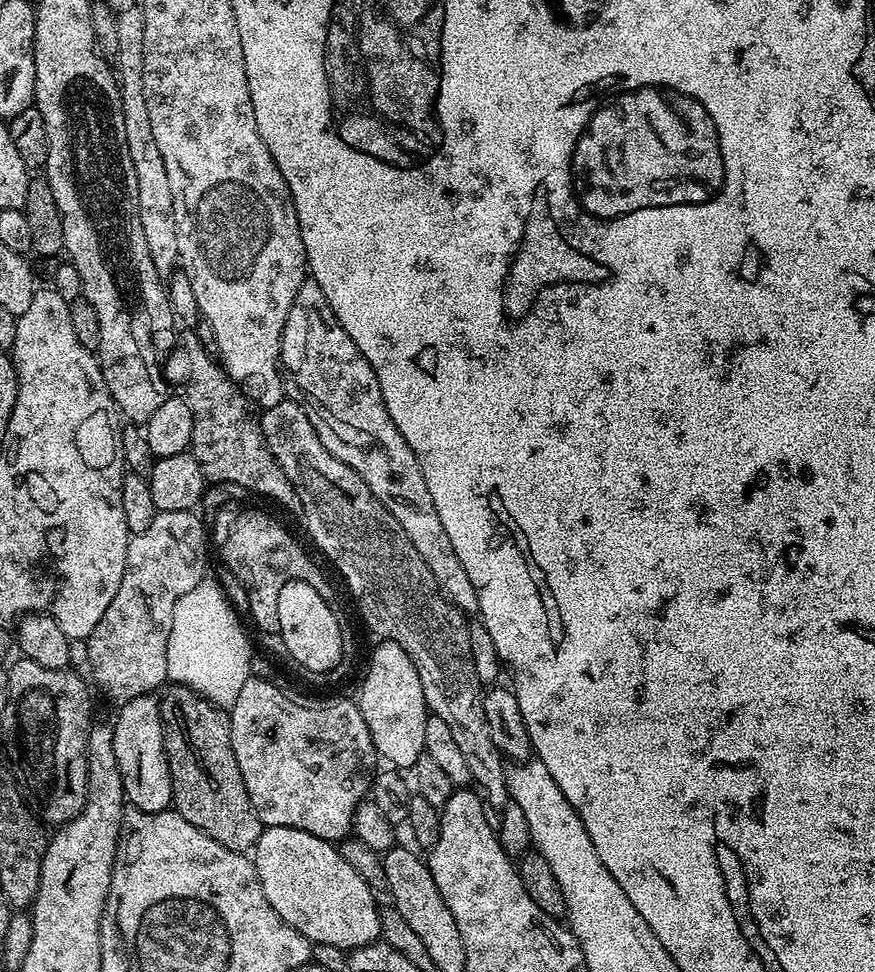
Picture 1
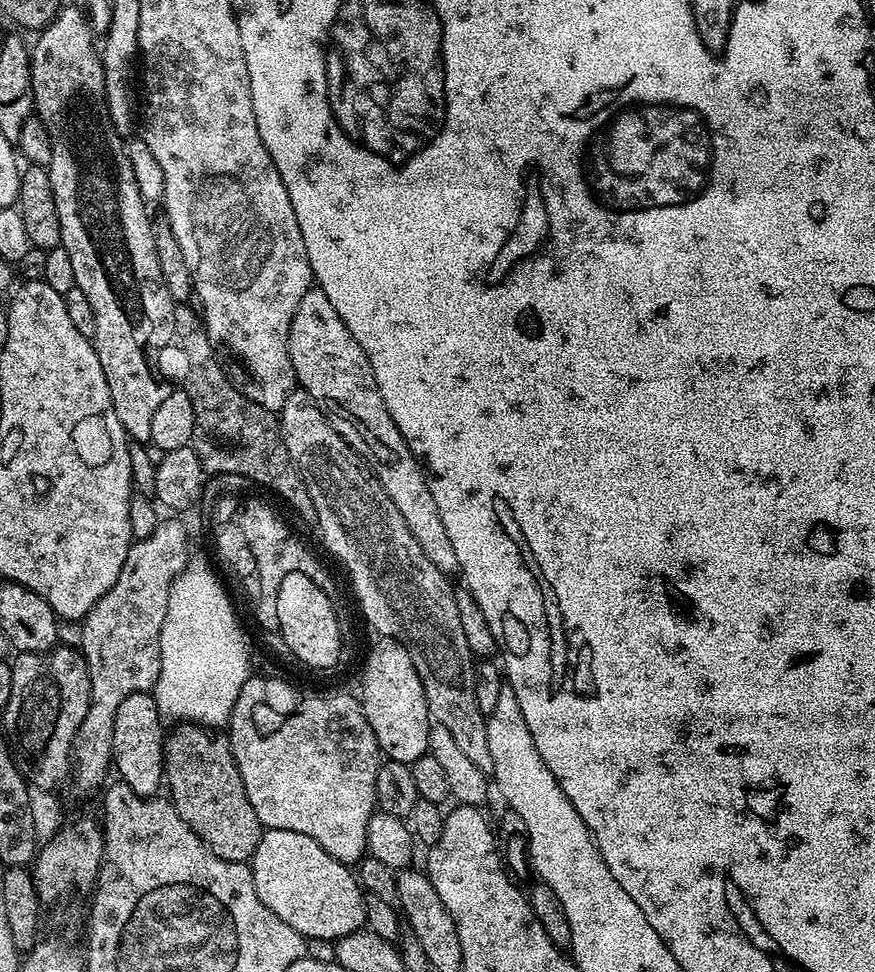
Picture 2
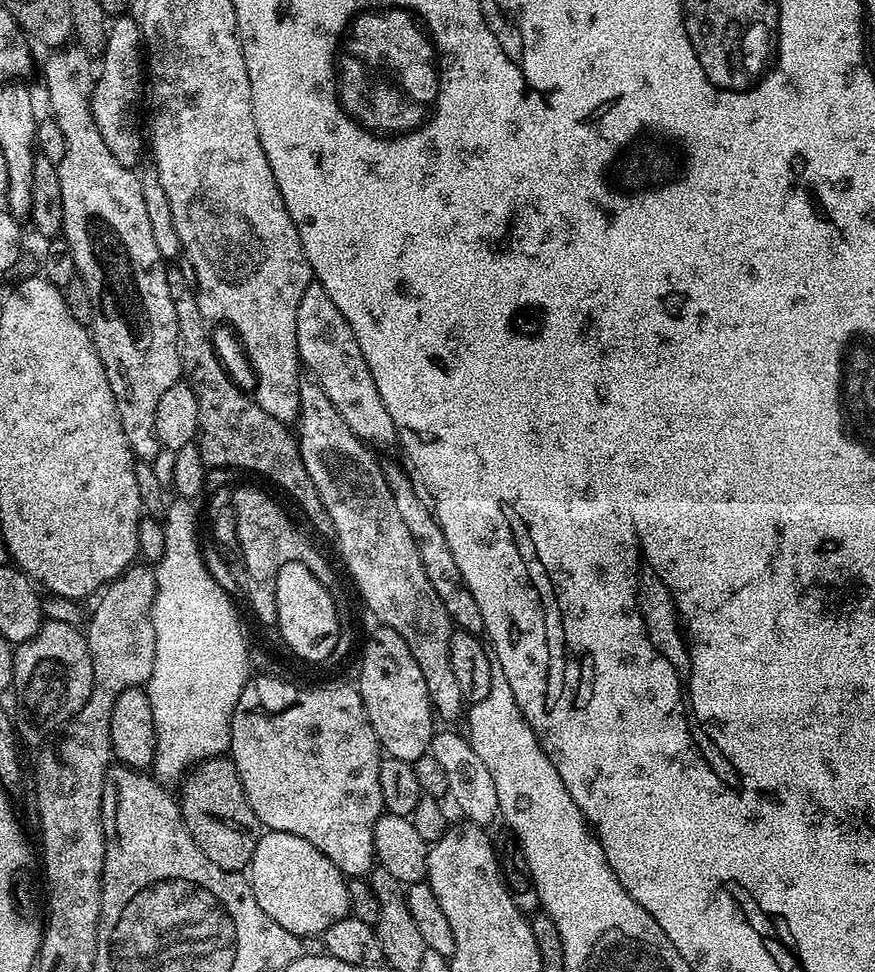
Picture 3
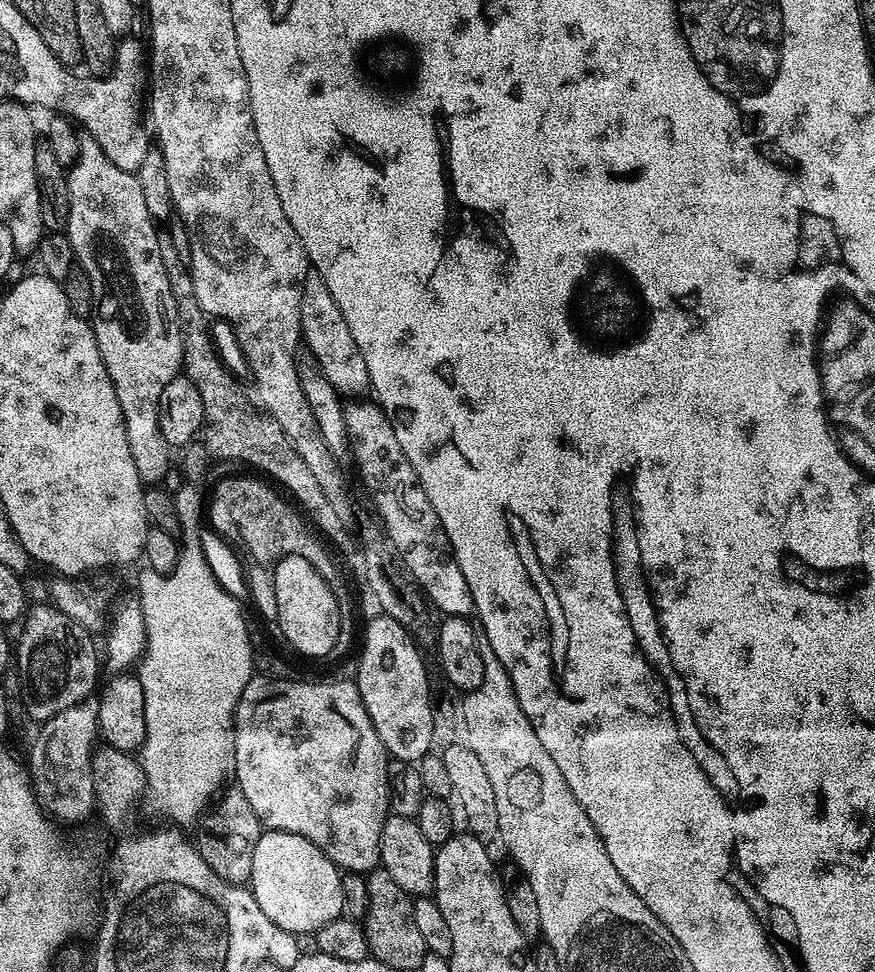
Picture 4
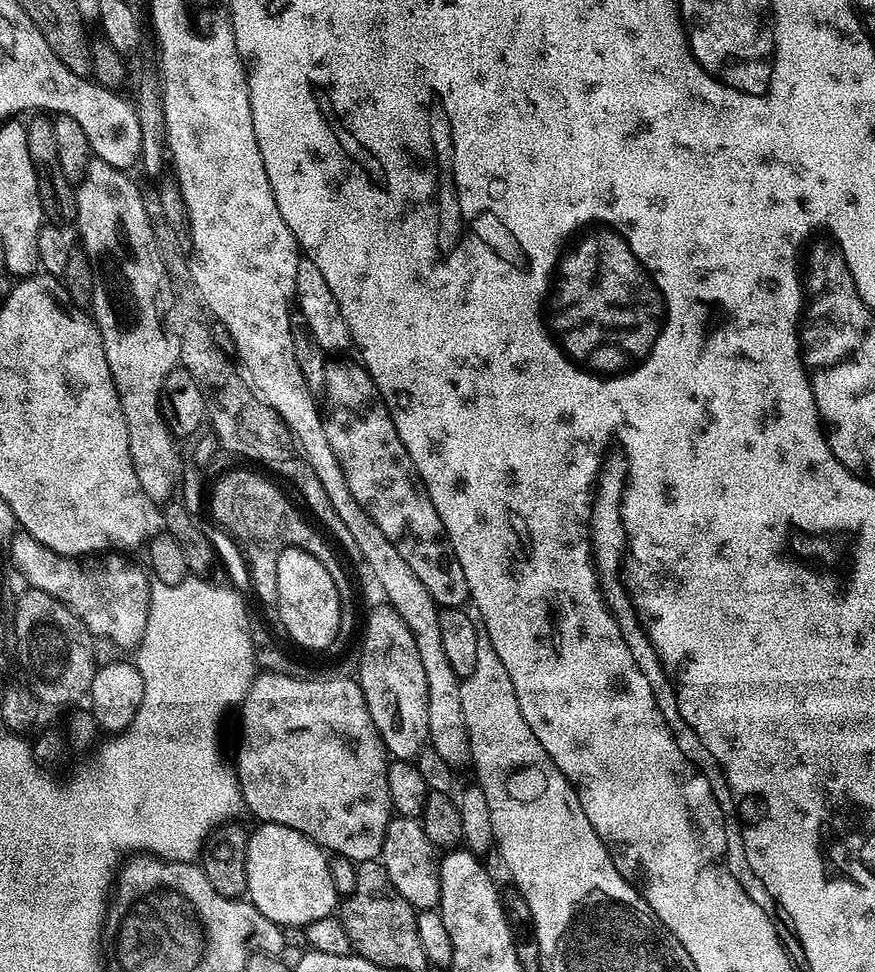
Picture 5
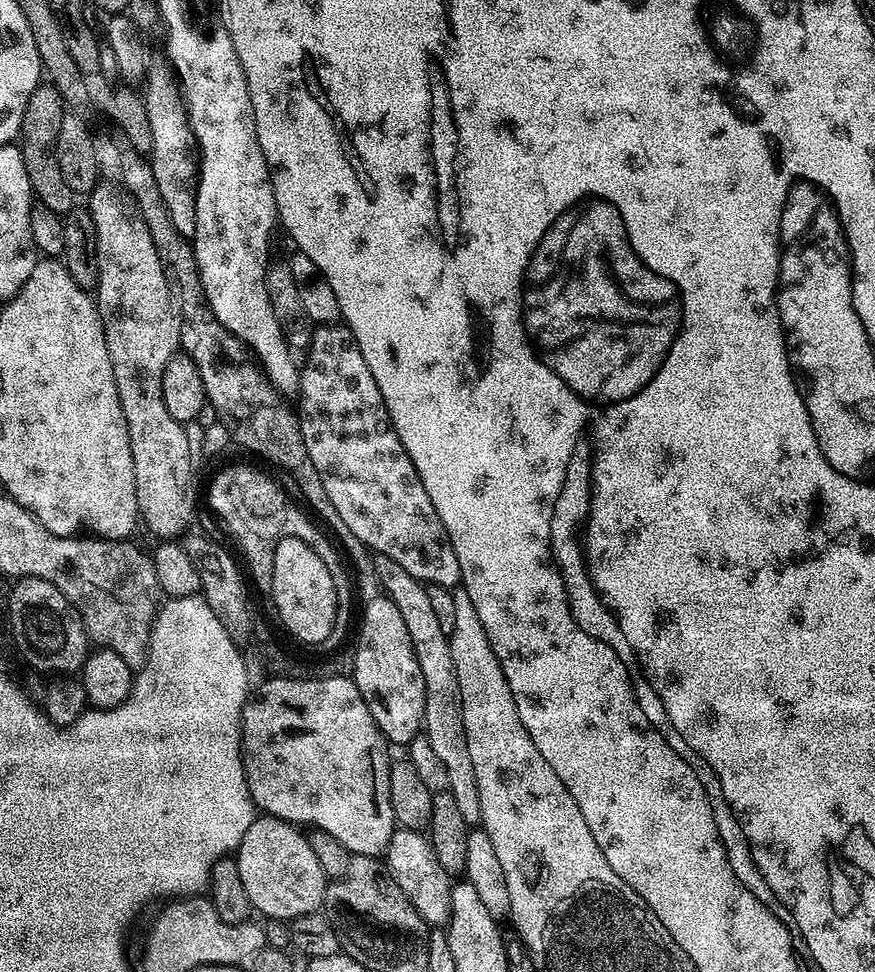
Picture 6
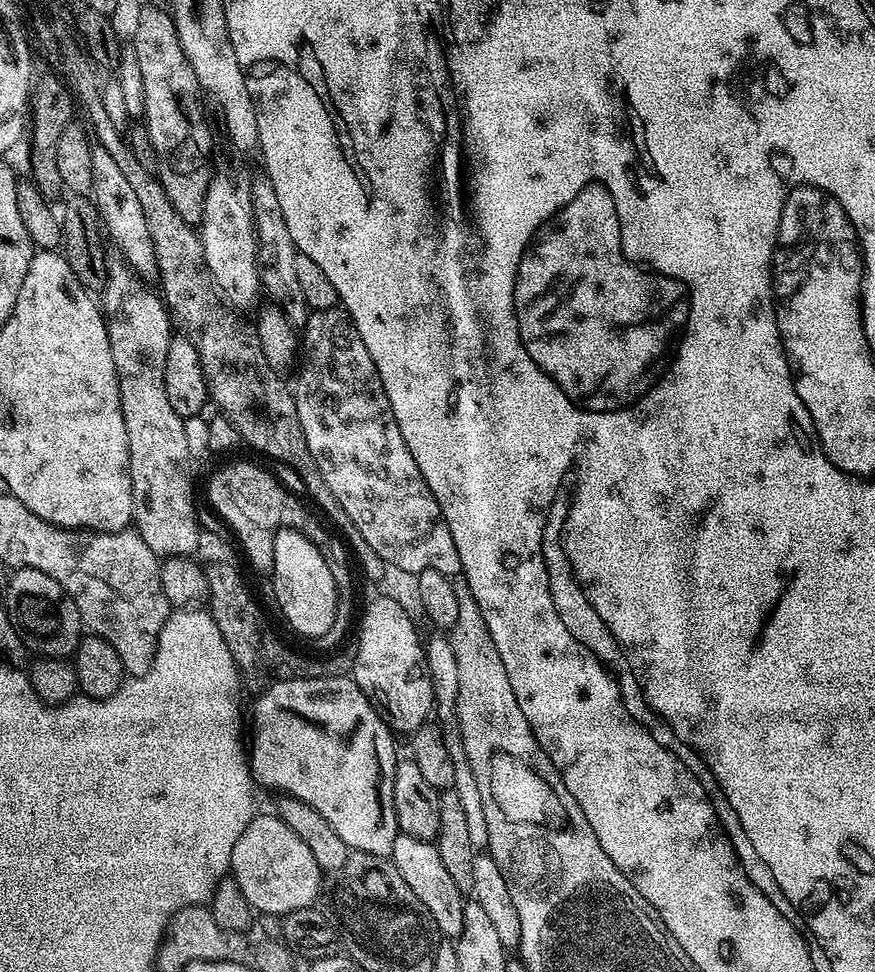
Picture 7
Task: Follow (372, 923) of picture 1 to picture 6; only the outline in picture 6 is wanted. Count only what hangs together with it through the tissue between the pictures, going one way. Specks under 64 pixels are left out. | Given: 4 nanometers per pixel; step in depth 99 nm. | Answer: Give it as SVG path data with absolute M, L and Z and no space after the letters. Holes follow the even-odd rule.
M260 814L253 820L250 830L246 830L239 848L234 853L238 874L242 874L242 883L246 886L246 894L250 894L253 909L264 916L272 916L273 921L291 922L302 914L317 911L324 903L326 887L324 871L318 862L318 854L314 854L310 846L308 836L300 832L303 831L295 824L288 824L277 816Z

